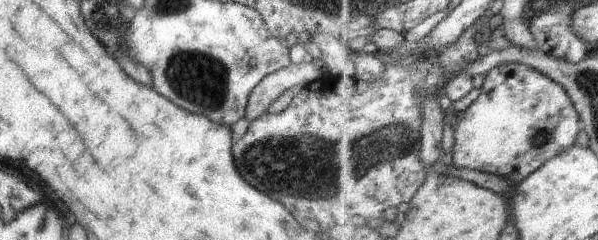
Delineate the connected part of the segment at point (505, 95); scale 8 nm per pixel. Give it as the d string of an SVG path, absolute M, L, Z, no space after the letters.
M518 63L487 74L476 101L451 124L455 144L448 162L506 177L517 186L558 155L570 151L580 133L581 119L566 89L540 71Z

